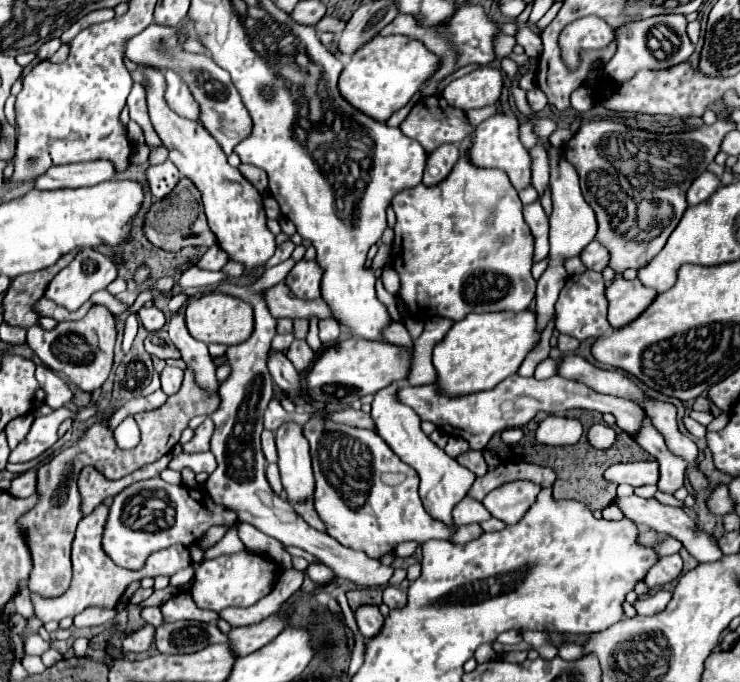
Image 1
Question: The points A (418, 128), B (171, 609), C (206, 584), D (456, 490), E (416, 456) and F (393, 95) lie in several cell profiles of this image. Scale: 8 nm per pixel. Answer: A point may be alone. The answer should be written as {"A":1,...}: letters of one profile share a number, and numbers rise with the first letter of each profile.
{"A":1,"B":2,"C":3,"D":4,"E":4,"F":5}

